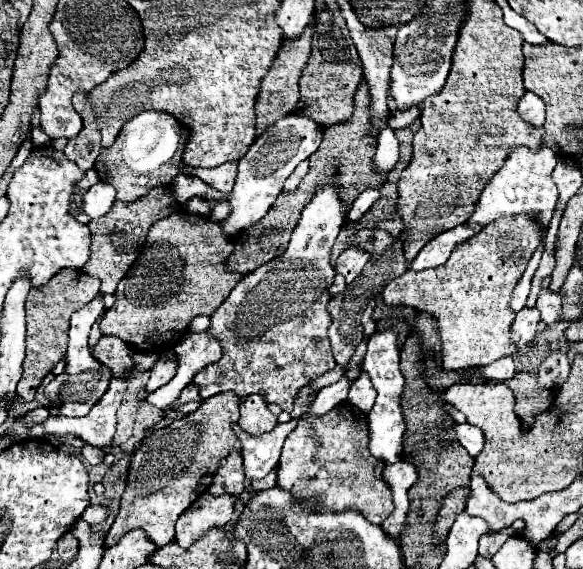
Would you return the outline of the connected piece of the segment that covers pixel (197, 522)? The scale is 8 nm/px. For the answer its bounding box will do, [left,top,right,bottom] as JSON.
[175,495,234,549]

